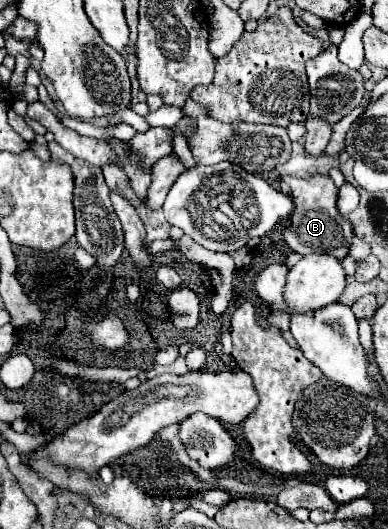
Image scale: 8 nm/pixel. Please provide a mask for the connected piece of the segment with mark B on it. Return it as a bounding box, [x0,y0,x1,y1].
[283,175,355,259]

